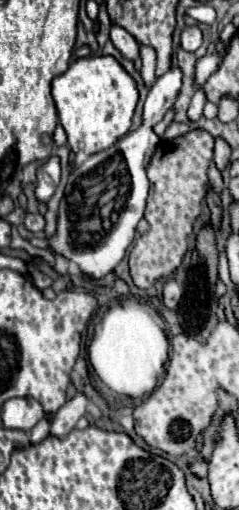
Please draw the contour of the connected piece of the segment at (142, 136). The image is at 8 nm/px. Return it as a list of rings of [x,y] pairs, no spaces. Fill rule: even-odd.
[[[180,68],[168,70],[164,76],[156,78],[154,86],[148,92],[142,112],[142,124],[128,132],[114,146],[88,156],[88,160],[76,166],[70,172],[64,198],[58,208],[56,232],[50,238],[34,238],[36,248],[52,250],[62,258],[78,264],[80,272],[90,280],[100,280],[110,274],[126,254],[126,248],[132,244],[136,226],[144,216],[146,196],[148,196],[148,178],[146,168],[150,158],[160,144],[160,138],[154,132],[154,126],[164,118],[164,114],[174,106],[178,90],[182,86]]]

